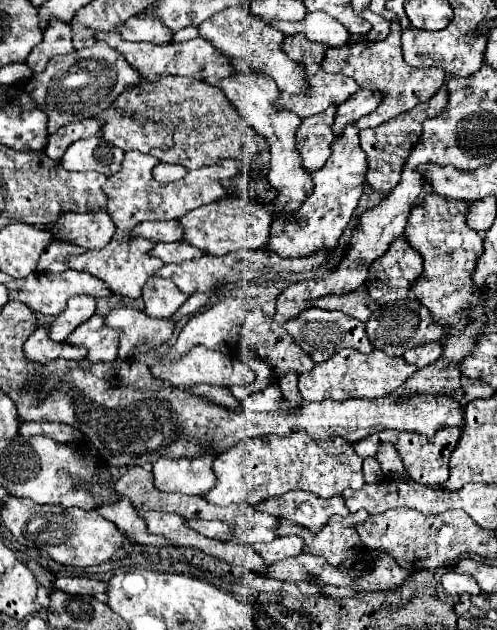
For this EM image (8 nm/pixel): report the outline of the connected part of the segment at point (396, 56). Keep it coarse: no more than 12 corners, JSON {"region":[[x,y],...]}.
{"region":[[401,25],[385,41],[331,47],[327,73],[351,75],[383,103],[357,121],[377,127],[443,85],[441,67],[415,69],[401,51]]}

